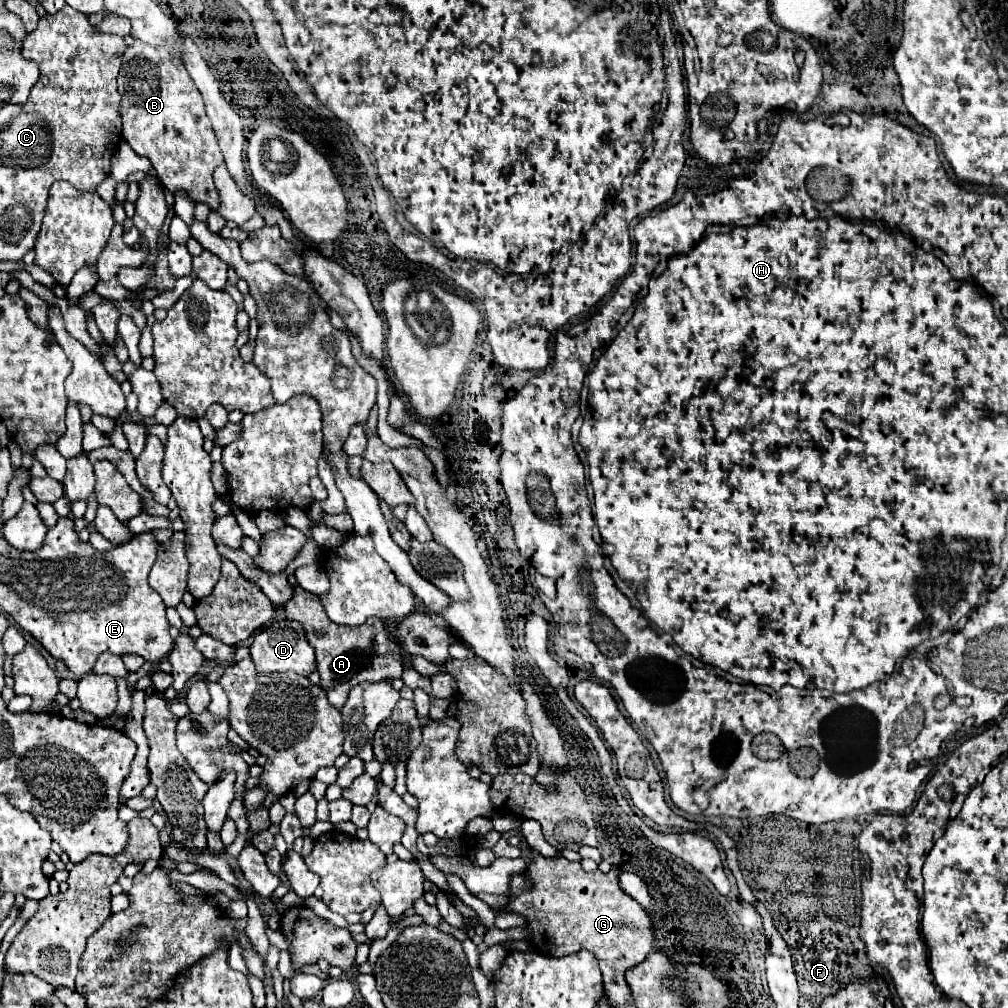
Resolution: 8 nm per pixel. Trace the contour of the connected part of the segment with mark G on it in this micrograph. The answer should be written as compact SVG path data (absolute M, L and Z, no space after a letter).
M494 814L494 830L504 834L516 830L520 836L522 858L526 860L526 878L530 880L530 890L518 896L508 896L506 906L492 906L494 912L516 912L526 918L528 940L544 956L562 958L576 950L590 950L600 962L604 976L606 1000L612 1006L620 1006L632 998L630 986L624 980L624 972L640 964L652 950L654 930L648 912L628 896L618 884L618 872L584 872L580 862L570 862L566 858L544 858L532 856L526 840L522 838L520 820L510 814Z

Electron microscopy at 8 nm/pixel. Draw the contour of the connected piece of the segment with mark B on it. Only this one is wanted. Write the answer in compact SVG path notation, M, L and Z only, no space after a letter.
M134 42L124 52L124 62L118 74L118 92L122 94L122 100L120 100L122 138L132 146L136 154L146 156L152 162L162 186L172 194L186 192L192 202L206 204L210 210L218 210L220 196L212 182L212 172L218 166L220 146L214 136L212 124L204 112L200 90L188 76L180 58L174 56L168 46L148 46L144 42Z

